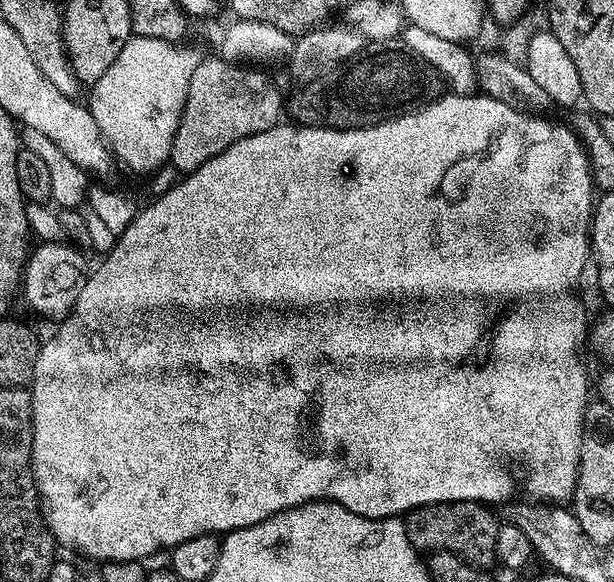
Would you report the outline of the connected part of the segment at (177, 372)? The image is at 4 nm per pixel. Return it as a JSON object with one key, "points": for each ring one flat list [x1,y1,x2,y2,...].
{"points":[[447,94,447,95,448,95,448,96,444,96,444,97,442,97,442,98,441,98,441,100,436,100,436,101,434,101,434,102,433,102,433,104,432,104,432,101,431,101,431,102,428,102,428,103,425,103,425,105,424,105,424,107,422,107,422,108,417,108,417,109,416,109,416,111,414,111,414,112,409,112,409,113,408,113,408,115,406,115,406,116,397,116,397,117,395,117,395,118,393,118,393,119,390,119,390,120,383,120,383,121,382,121,382,122,381,122,381,123,380,123,380,124,375,124,375,125,374,125,374,126,370,126,370,127,369,127,369,128,346,128,346,129,343,129,343,128,326,128,326,127,323,127,323,128,305,128,305,127,303,127,303,126,297,126,297,128,295,128,295,126,294,126,294,125,292,125,292,124,284,124,284,123,285,123,285,122,280,122,280,123,277,123,277,125,276,125,276,127,275,127,275,128,271,128,271,129,270,129,270,130,262,130,262,134,254,134,254,135,253,135,253,136,247,136,247,137,246,137,246,138,242,138,242,139,241,139,241,140,239,140,239,141,238,141,238,142,234,142,234,143,233,143,233,144,232,144,232,145,230,145,230,147,229,147,229,148,227,148,227,149,226,149,226,150,225,150,225,151,224,151,224,152,220,152,220,153,219,153,219,154,218,154,218,155,217,155,217,156,212,156,212,157,211,157,211,158,209,158,209,159,208,159,208,161,206,161,206,162,205,162,205,163,204,163,204,164,203,164,203,165,202,165,202,166,198,166,198,170,194,170,194,171,193,171,193,172,189,172,189,173,187,173,187,175,185,175,185,176,184,176,184,177,183,177,183,178,181,178,181,179,179,179,179,180,178,180,178,182,177,182,177,184,176,184,176,185,174,185,174,186,173,186,173,188,172,188,172,189,170,189,170,190,168,190,168,191,167,191,167,192,166,192,166,193,164,193,164,194,162,194,162,195,161,195,161,196,156,196,156,197,155,197,155,199,153,199,153,200,152,200,152,201,154,201,154,202,153,202,153,204,148,204,148,205,146,205,146,206,145,206,145,208,144,208,144,209,142,209,142,207,141,207,141,208,140,208,140,209,139,209,139,211,137,211,137,212,136,212,136,213,135,213,135,216,134,216,134,218,133,218,133,220,132,220,132,221,131,221,131,222,130,222,130,224,129,224,129,225,128,225,128,226,127,226,127,228,126,228,126,230,125,230,125,231,124,231,124,232,123,232,123,233,121,233,121,234,120,234,120,235,117,235,117,236,116,236,116,237,115,237,115,240,114,240,114,242,116,242,116,245,114,245,114,246,113,246,113,248,112,248,112,249,110,249,110,250,109,250,109,252,108,252,108,257,106,257,106,258,105,258,105,260,104,260,104,261,102,261,102,262,101,262,101,264,100,264,100,265,98,265,98,266,97,266,97,268,96,268,96,265,95,265,95,267,93,267,93,268,92,268,92,269,91,269,91,272,90,272,90,275,89,275,89,278,88,278,88,281,87,281,87,282,86,282,86,286,82,286,82,294,78,294,78,302,74,302,74,306,73,306,73,307,72,307,72,310,71,310,71,312,69,312,69,313,68,313,68,315,67,315,67,316,65,316,65,317,64,317,64,319,63,319,63,320,61,320,61,321,59,321,59,324,58,324,58,327,57,327,57,328,60,328,60,329,58,329,58,330,57,330,57,332,56,332,56,333,54,333,54,334,53,334,53,336,52,336,52,337,50,337,50,338,49,338,49,340,48,340,48,341,47,341,47,340,46,340,46,339,45,339,45,340,44,340,44,341,43,341,43,343,41,343,41,346,40,346,40,353,39,353,39,354,38,354,38,358,37,358,37,359,36,359,36,365,35,365,35,366,34,366,34,374,33,374,33,375,32,375,32,383,31,383,31,385,30,385,30,391,31,391,31,393,32,393,32,473,33,473,33,474,34,474,34,478,35,478,35,479,36,479,36,489,37,489,37,490,38,490,38,491,39,491,39,492,40,492,40,506,41,506,41,509,42,509,42,511,43,511,43,514,44,514,44,520,45,520,45,521,46,521,46,522,47,522,47,524,48,524,48,528,49,528,49,529,50,529,50,531,52,531,52,539,53,539,53,540,55,540,55,541,56,541,56,543,57,543,57,545,60,545,60,546,63,546,63,547,64,547,64,544,65,544,65,546,66,546,66,547,68,547,68,548,73,548,73,550,74,550,74,551,76,551,76,552,81,552,81,554,82,554,82,555,84,555,84,556,89,556,89,558,90,558,90,559,92,559,92,560,100,560,100,561,99,561,99,562,107,562,107,561,110,561,110,560,139,560,139,561,141,561,141,562,144,562,144,561,147,561,147,559,146,559,146,558,147,558,147,556,152,556,152,555,154,555,154,554,155,554,155,552,160,552,160,551,162,551,162,550,163,550,163,548,165,548,165,550,171,550,171,549,174,549,174,548,177,548,177,546,179,546,179,544,181,544,181,543,182,543,182,542,186,542,186,541,187,541,187,540,189,540,189,539,190,539,190,538,198,538,198,537,199,537,199,536,203,536,203,535,205,535,205,534,227,534,227,533,229,533,229,532,232,532,232,531,233,531,233,530,234,530,234,529,235,529,235,528,245,528,245,527,246,527,246,526,254,526,254,525,255,525,255,524,257,524,257,523,258,523,258,522,262,522,262,521,263,521,263,520,264,520,264,519,265,519,265,518,267,518,267,517,268,517,268,516,273,516,273,515,274,515,274,514,275,514,275,513,276,513,276,512,285,512,285,510,287,510,287,509,288,509,288,508,297,508,297,506,298,506,298,505,300,505,300,504,307,504,307,503,309,503,309,502,311,502,311,501,313,501,313,500,333,500,333,502,334,502,334,503,335,503,335,504,341,504,341,505,342,505,342,506,346,506,346,510,350,510,350,511,351,511,351,512,353,512,353,513,354,513,354,514,358,514,358,515,359,515,359,516,361,516,361,517,362,517,362,518,374,518,374,519,375,519,375,520,381,520,381,519,382,519,382,518,386,518,386,517,387,517,387,516,394,516,394,517,399,517,399,516,400,516,400,515,401,515,401,514,407,514,407,513,409,513,409,512,411,512,411,509,410,509,410,508,409,508,409,507,408,507,408,504,412,504,412,505,413,505,413,506,414,506,414,507,415,507,415,508,421,508,421,507,422,507,422,503,420,503,420,500,424,500,424,501,426,501,426,503,427,503,427,504,437,504,437,503,438,503,438,502,450,502,450,501,451,501,451,500,474,500,474,501,477,501,477,502,479,502,479,503,481,503,481,504,483,504,483,505,485,505,485,506,496,506,496,505,499,505,499,504,500,504,500,503,501,503,501,502,504,502,504,501,507,501,507,500,508,500,508,499,509,499,509,496,510,496,510,495,508,495,508,476,507,476,507,474,506,474,506,473,504,473,504,460,521,460,521,462,522,462,522,463,524,463,524,468,525,468,525,470,526,470,526,471,528,471,528,484,529,484,529,486,530,486,530,487,532,487,532,488,533,488,533,490,534,490,534,491,536,491,536,492,549,492,549,494,550,494,550,495,552,495,552,496,568,496,568,498,572,498,572,497,575,497,575,495,576,495,576,479,577,479,577,478,578,478,578,474,579,474,579,473,580,473,580,447,581,447,581,446,582,446,582,434,583,434,583,433,584,433,584,409,585,409,585,408,587,408,587,407,588,407,588,405,589,405,589,403,590,403,590,397,588,397,588,392,589,392,589,396,590,396,590,380,589,380,589,384,588,384,588,376,587,376,587,374,586,374,586,373,584,373,584,372,583,372,583,370,582,370,582,369,580,369,580,328,584,328,584,329,587,329,587,328,588,328,588,327,589,327,589,324,590,324,590,316,587,316,587,314,586,314,586,313,584,313,584,312,580,312,580,300,579,300,579,298,578,298,578,297,576,297,576,296,572,296,572,287,574,287,574,286,575,286,575,284,576,284,576,279,578,279,578,278,579,278,579,276,580,276,580,264,584,264,584,263,586,263,586,262,587,262,587,260,588,260,588,263,589,263,589,260,590,260,590,225,591,225,591,223,592,223,592,214,593,214,593,211,594,211,594,195,593,195,593,196,592,196,592,192,593,192,593,193,594,193,594,185,593,185,593,182,592,182,592,174,591,174,591,172,589,172,589,170,588,170,588,154,587,154,587,152,585,152,585,151,584,151,584,149,583,149,583,148,581,148,581,147,580,147,580,145,579,145,579,143,578,143,578,141,577,141,577,139,576,139,576,136,575,136,575,133,574,133,574,132,573,132,573,131,572,131,572,129,571,129,571,127,568,127,568,126,565,126,565,125,564,125,564,128,563,128,563,126,562,126,562,125,560,125,560,124,551,124,551,122,550,122,550,121,548,121,548,120,544,120,544,119,548,119,548,118,541,118,541,117,540,117,540,116,539,116,539,115,536,115,536,114,529,114,529,113,527,113,527,112,520,112,520,111,519,111,519,110,518,110,518,109,517,109,517,108,511,108,511,107,510,107,510,106,506,106,506,102,498,102,498,101,497,101,497,100,495,100,495,99,494,99,494,98,490,98,490,97,489,97,489,96,486,96,486,95,483,95,483,94,471,94,471,95,455,95,455,94]]}

